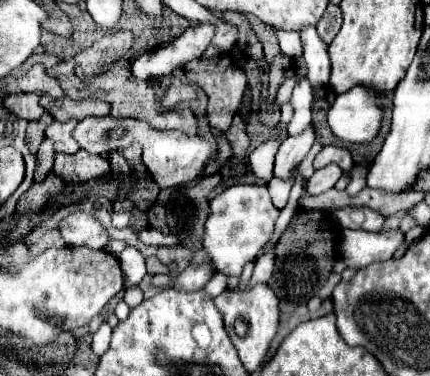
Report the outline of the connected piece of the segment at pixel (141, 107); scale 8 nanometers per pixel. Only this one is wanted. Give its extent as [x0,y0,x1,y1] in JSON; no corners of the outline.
[47,61,197,135]

